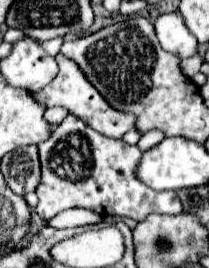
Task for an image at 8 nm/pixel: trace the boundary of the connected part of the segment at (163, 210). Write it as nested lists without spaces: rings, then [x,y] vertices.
[[[67,115],[65,121],[53,129],[51,137],[39,143],[39,159],[41,181],[35,189],[39,197],[35,211],[45,221],[71,207],[83,207],[99,215],[123,215],[135,221],[143,221],[151,213],[179,215],[183,211],[175,191],[151,191],[135,179],[135,167],[141,159],[137,145],[105,137],[75,115]]]

